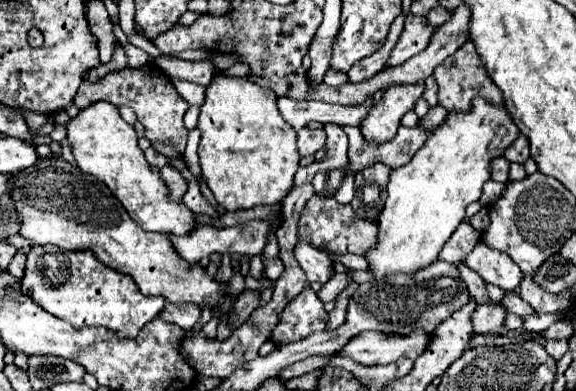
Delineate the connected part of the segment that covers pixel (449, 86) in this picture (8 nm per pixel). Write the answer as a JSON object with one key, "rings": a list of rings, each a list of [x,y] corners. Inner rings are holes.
{"rings":[[[469,40],[463,48],[459,48],[453,56],[449,56],[443,64],[439,64],[433,72],[437,84],[439,84],[439,104],[445,110],[459,110],[465,112],[467,108],[471,108],[471,100],[475,96],[483,96],[489,102],[501,106],[503,104],[503,96],[499,92],[499,88],[493,84],[493,80],[487,76],[487,70],[475,50],[475,44]],[[443,100],[443,102],[441,102]]]}

